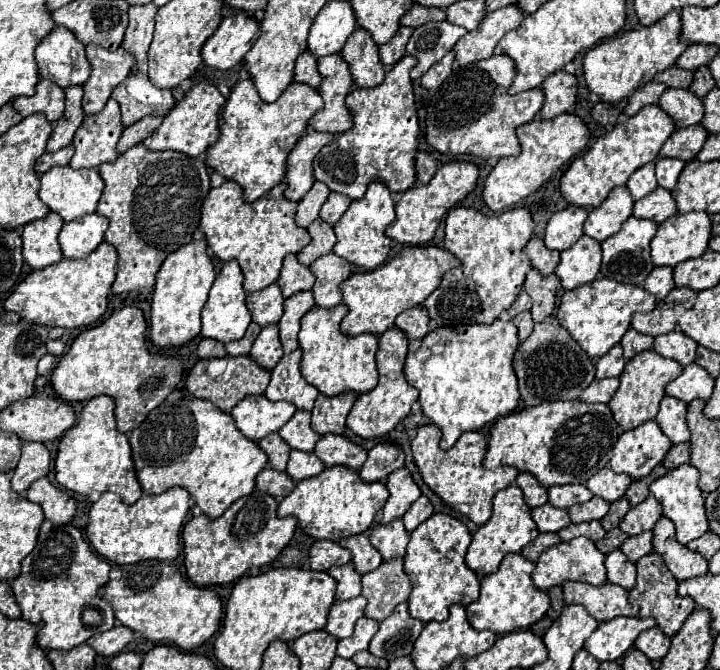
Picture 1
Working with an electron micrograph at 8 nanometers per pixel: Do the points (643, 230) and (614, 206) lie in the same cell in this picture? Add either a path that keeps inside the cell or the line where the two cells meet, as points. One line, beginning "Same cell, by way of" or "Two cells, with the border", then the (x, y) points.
Two cells, with the border (601, 244), (611, 235), (618, 233), (621, 230), (622, 224), (632, 216)

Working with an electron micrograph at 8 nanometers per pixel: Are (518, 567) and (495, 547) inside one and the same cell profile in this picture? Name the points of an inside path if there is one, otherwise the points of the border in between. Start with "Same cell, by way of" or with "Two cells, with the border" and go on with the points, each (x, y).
Two cells, with the border (480, 579), (496, 573), (503, 557), (506, 557), (508, 554), (521, 554)

